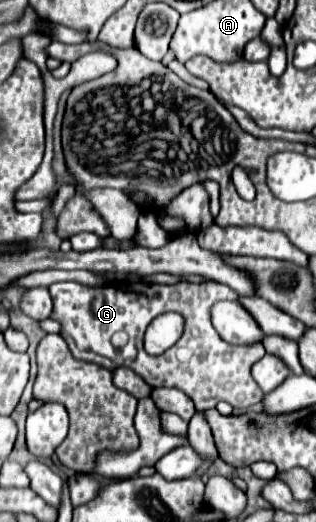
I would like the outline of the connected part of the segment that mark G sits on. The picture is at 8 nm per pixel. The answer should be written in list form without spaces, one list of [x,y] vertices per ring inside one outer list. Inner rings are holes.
[[[141,280],[141,282],[111,282],[111,284],[107,284],[99,290],[91,290],[91,288],[87,288],[83,284],[77,284],[77,282],[57,282],[57,284],[49,286],[49,292],[51,292],[51,298],[53,298],[51,318],[61,322],[61,326],[63,326],[61,336],[71,346],[71,352],[73,352],[75,358],[101,364],[107,370],[127,366],[133,372],[137,372],[153,388],[157,388],[157,386],[179,388],[195,402],[197,410],[215,408],[215,404],[219,400],[229,402],[233,408],[249,408],[249,406],[263,400],[261,388],[251,378],[251,366],[265,356],[263,344],[233,346],[233,344],[225,342],[223,338],[219,338],[219,334],[213,330],[213,324],[211,324],[211,306],[215,302],[219,302],[219,300],[239,300],[239,296],[227,284],[219,284],[215,280],[205,280],[205,282],[199,282],[199,284],[177,282],[177,284],[171,284],[171,286],[165,286],[165,284],[149,284],[149,282]],[[171,310],[181,312],[185,316],[183,336],[179,338],[179,342],[175,346],[171,346],[163,354],[159,354],[159,356],[147,354],[145,346],[143,346],[143,336],[145,336],[145,330],[147,330],[149,322],[155,316],[159,316],[163,312],[171,312]],[[117,334],[125,336],[123,342],[119,342],[119,344],[113,342],[113,336],[117,336]]]

